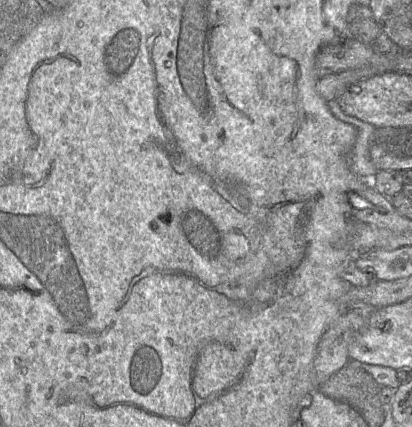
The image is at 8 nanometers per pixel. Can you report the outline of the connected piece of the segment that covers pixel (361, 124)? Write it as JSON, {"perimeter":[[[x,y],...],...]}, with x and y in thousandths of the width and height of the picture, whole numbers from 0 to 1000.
{"perimeter":[[[820,234],[794,239],[806,267],[823,281],[857,293],[867,302],[867,326],[847,363],[847,393],[854,403],[881,417],[905,417],[917,403],[908,391],[896,358],[898,323],[913,300],[891,286],[837,267],[820,241]]]}

